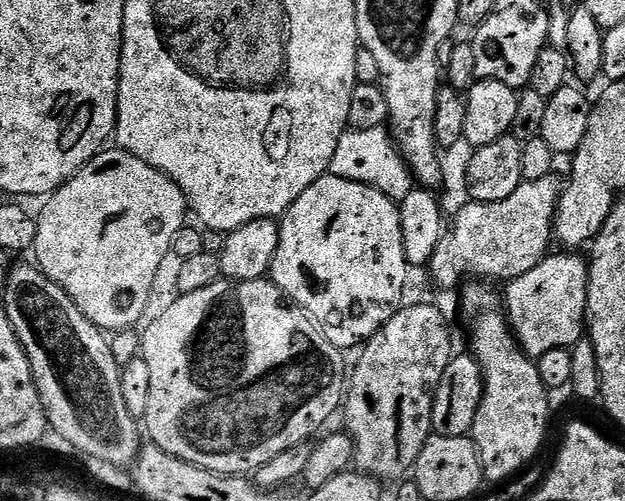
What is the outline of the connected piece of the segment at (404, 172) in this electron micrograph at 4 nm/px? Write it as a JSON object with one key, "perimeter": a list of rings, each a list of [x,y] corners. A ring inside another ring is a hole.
{"perimeter":[[[384,125],[370,129],[352,127],[345,130],[334,149],[328,171],[343,179],[370,185],[378,189],[378,193],[386,193],[386,197],[397,201],[405,199],[414,190],[412,168],[409,167],[407,159],[401,155],[391,130]]]}

